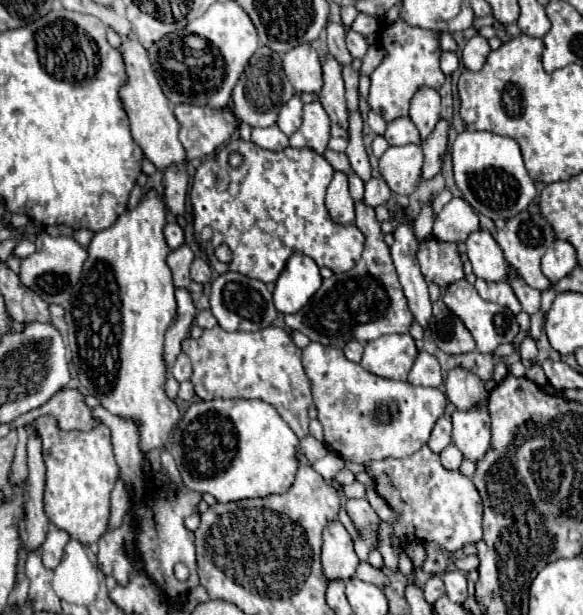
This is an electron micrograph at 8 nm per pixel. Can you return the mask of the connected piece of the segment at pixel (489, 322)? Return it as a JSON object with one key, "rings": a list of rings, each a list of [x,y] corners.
{"rings":[[[466,279],[454,281],[446,293],[444,293],[444,303],[448,309],[452,309],[466,325],[466,329],[472,333],[474,341],[476,341],[476,349],[480,353],[494,353],[494,349],[502,343],[514,343],[514,337],[520,331],[520,325],[516,321],[516,315],[510,309],[504,309],[504,305],[486,301],[478,295],[478,291],[474,289],[474,285],[470,285]]]}

